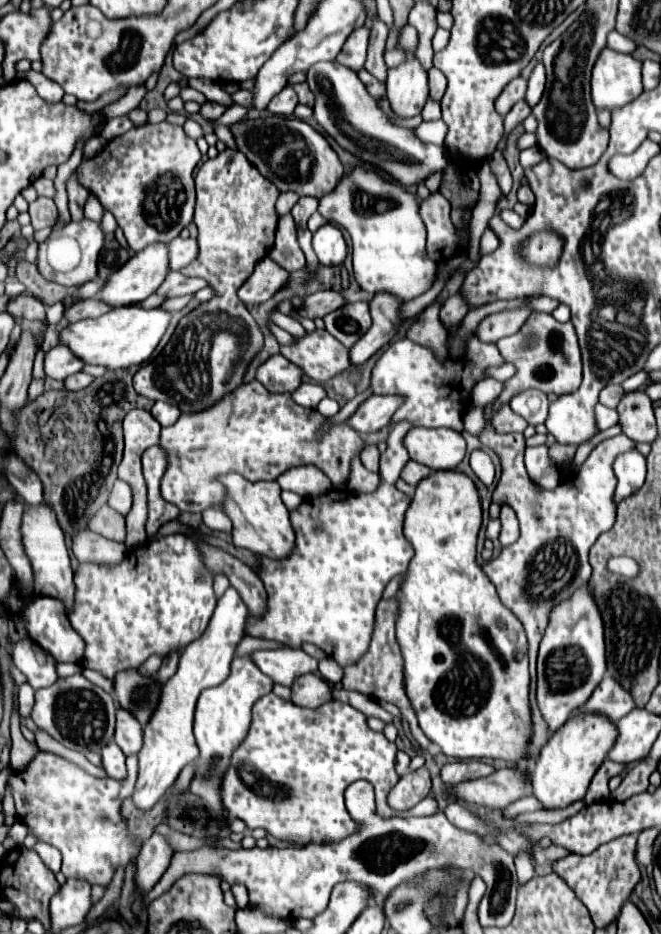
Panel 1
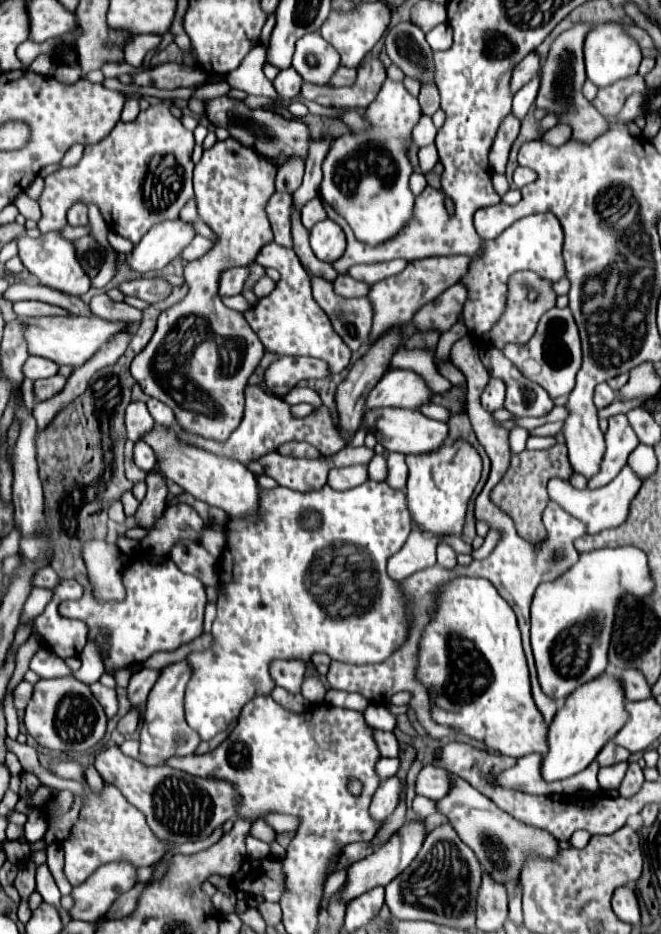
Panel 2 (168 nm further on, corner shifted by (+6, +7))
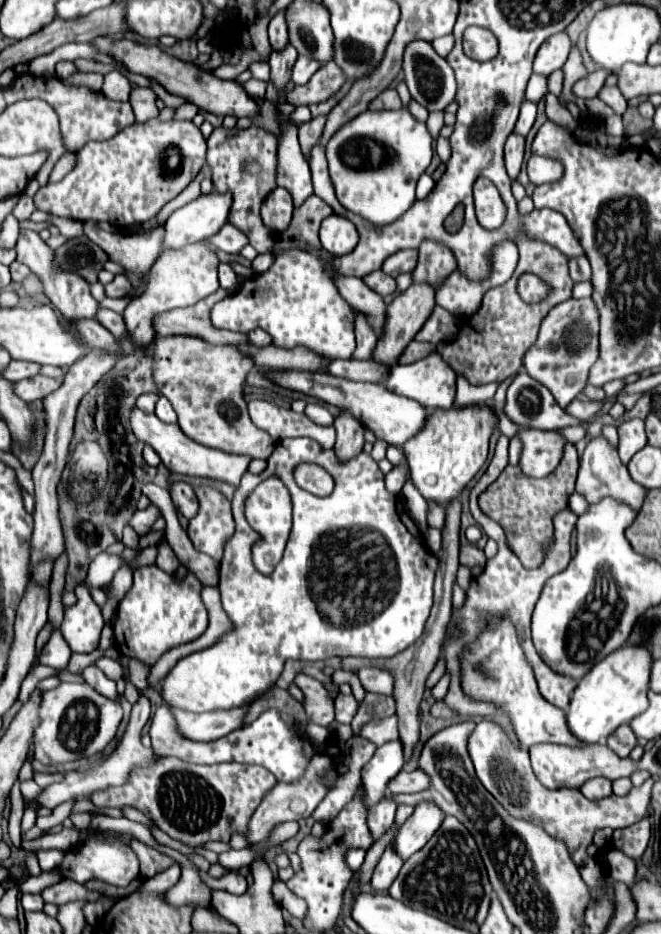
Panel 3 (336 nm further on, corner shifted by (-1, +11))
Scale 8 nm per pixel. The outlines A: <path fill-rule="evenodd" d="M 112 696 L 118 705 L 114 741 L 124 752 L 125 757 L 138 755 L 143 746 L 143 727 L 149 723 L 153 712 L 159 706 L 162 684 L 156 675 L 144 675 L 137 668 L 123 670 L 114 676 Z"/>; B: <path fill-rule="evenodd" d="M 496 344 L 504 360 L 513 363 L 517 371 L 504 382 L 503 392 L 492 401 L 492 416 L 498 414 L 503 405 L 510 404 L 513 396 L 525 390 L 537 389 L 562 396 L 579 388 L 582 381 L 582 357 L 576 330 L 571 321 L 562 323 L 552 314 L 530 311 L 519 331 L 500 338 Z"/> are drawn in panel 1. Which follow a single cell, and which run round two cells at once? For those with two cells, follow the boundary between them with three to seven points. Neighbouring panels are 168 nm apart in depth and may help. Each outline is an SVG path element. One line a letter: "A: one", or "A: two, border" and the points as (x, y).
A: two, border (118, 707), (126, 709), (142, 727)
B: one

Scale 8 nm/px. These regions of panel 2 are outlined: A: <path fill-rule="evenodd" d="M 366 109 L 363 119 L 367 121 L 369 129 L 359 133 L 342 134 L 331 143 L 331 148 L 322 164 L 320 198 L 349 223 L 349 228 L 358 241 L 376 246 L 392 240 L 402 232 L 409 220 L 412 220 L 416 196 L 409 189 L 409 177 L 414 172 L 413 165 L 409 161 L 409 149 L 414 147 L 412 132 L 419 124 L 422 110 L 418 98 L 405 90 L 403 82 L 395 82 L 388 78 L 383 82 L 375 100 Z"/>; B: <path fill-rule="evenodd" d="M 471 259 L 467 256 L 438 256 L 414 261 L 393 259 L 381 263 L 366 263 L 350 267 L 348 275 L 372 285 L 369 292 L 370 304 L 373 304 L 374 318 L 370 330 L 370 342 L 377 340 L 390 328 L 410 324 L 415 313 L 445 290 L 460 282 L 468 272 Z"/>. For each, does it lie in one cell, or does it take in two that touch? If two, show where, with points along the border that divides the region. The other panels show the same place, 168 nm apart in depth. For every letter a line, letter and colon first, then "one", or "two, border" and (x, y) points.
A: one
B: two, border (407, 261), (398, 273), (385, 277), (372, 285)

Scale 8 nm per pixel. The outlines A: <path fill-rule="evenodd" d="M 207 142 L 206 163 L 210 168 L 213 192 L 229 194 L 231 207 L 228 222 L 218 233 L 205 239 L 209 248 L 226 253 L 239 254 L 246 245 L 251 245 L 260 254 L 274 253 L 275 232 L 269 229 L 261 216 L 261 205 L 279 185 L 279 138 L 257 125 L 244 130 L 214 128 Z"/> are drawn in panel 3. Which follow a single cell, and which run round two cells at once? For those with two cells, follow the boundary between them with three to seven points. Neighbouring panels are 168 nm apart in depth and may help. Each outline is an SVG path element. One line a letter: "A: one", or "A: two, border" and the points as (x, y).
A: two, border (227, 222), (238, 229), (249, 243)

